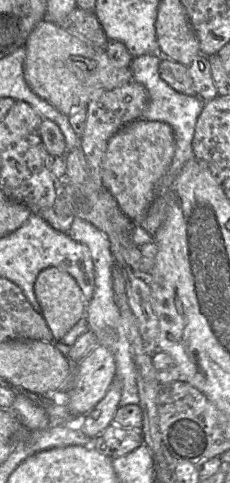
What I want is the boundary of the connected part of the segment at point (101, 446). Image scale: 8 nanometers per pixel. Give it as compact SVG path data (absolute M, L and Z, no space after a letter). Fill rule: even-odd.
M111 423L92 441L92 446L99 452L113 458L124 456L144 443L142 428L124 428Z

